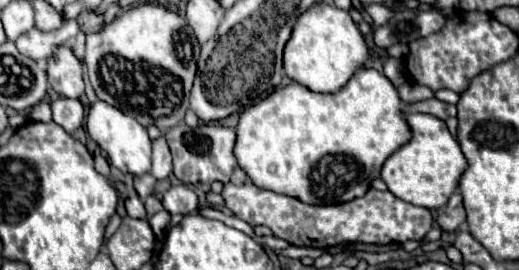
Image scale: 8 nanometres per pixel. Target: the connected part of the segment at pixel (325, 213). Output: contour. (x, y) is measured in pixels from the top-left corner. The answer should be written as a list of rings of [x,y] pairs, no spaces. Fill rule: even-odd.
[[[227,182],[221,192],[225,206],[249,226],[267,226],[273,230],[273,236],[287,240],[295,246],[313,246],[313,248],[329,248],[343,242],[365,242],[365,244],[389,244],[389,242],[407,242],[419,240],[431,230],[431,212],[421,206],[413,206],[409,202],[399,200],[389,190],[379,192],[369,188],[363,198],[347,204],[333,206],[311,206],[303,204],[297,198],[275,194],[269,190],[257,188],[253,182],[245,182],[235,186]]]

